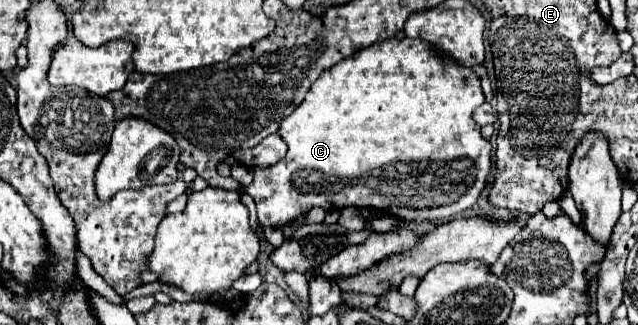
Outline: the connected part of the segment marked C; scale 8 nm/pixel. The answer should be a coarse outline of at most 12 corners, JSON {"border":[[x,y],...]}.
{"border":[[387,39],[325,71],[245,191],[415,223],[475,205],[473,69]]}

